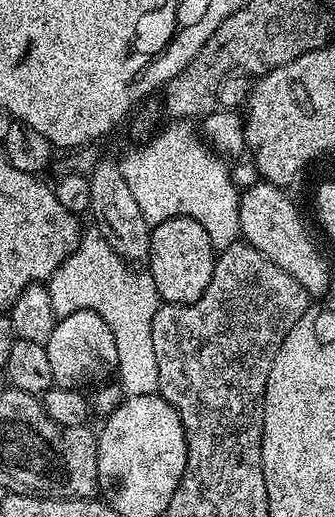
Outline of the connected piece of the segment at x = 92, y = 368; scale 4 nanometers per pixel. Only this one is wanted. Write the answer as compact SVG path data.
M77 310L76 313L59 319L45 345L48 361L51 362L53 381L58 387L77 390L88 383L101 382L100 379L110 373L112 375L118 367L119 353L112 329L98 313L91 310Z

